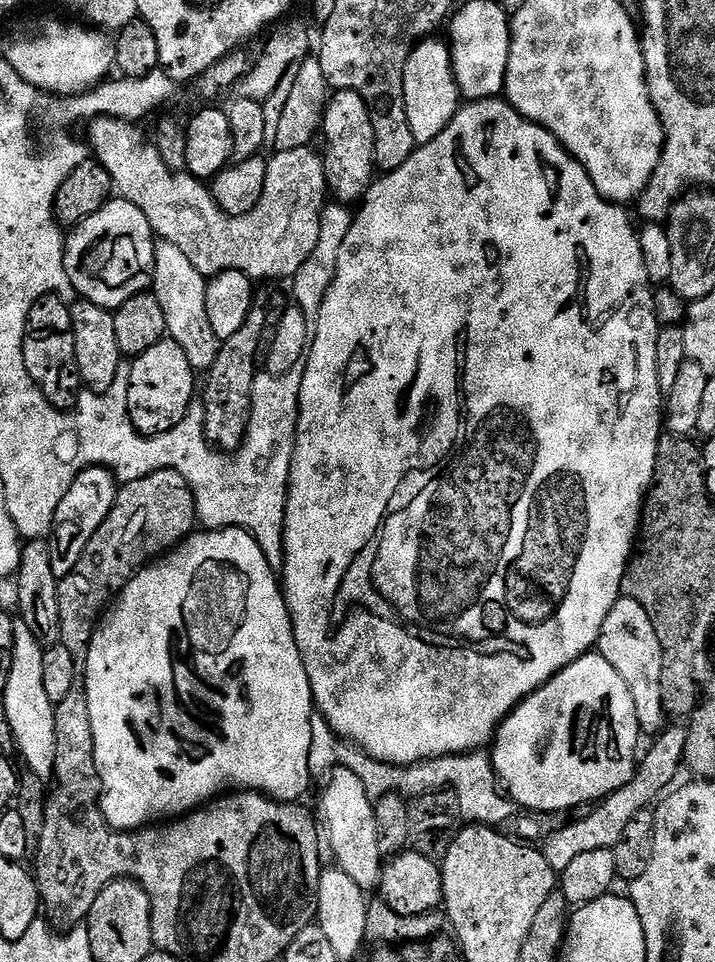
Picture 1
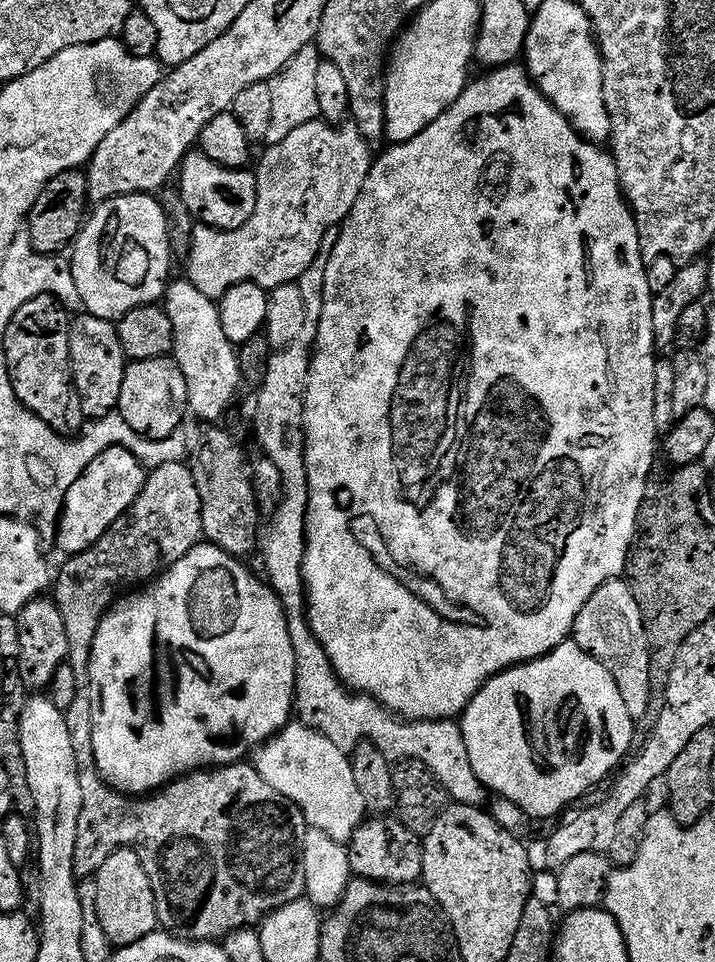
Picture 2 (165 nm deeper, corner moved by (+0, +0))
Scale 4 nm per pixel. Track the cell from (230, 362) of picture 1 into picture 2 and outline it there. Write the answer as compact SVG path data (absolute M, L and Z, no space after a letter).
M208 426L204 433L200 436L200 445L195 445L194 448L194 456L196 452L196 461L191 461L190 467L192 473L194 474L194 482L198 486L198 498L202 502L202 530L204 531L203 539L207 541L209 544L213 544L214 546L218 546L223 550L226 554L230 554L231 556L237 558L248 558L248 555L251 552L255 553L258 548L258 535L261 533L262 528L260 526L260 508L256 505L256 500L258 501L258 493L254 487L254 472L250 467L250 460L248 464L248 456L244 453L244 448L242 445L236 441L236 436L232 432L227 432L226 429L220 428L224 426Z

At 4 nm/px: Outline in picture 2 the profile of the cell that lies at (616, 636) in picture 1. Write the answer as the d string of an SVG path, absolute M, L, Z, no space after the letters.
M617 578L606 582L582 606L578 618L572 627L572 636L586 654L593 656L606 670L610 670L610 678L618 682L618 694L622 694L622 703L634 722L644 717L652 701L650 690L650 662L652 652L648 648L648 639L644 633L642 610L638 610L638 602L634 602L634 594L630 590L627 579Z

